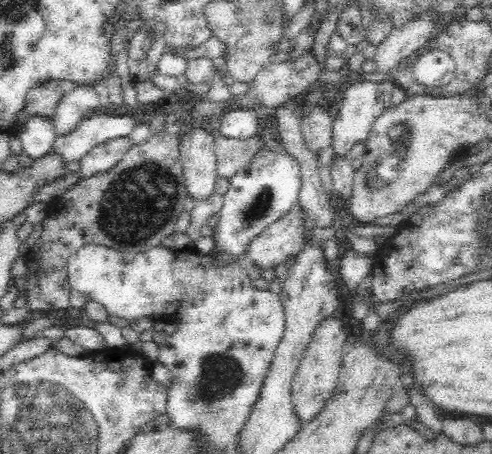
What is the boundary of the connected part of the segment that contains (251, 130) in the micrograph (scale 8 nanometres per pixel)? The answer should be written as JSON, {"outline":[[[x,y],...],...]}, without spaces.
{"outline":[[[232,111],[220,120],[218,134],[235,138],[247,139],[261,136],[262,124],[254,111]]]}

